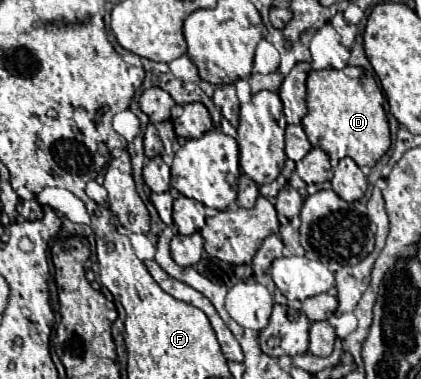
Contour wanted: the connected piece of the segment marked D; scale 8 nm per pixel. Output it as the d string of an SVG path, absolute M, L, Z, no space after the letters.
M358 66L342 70L312 70L308 74L308 114L302 118L302 128L312 146L322 148L332 162L344 156L352 158L360 168L372 168L390 148L390 130L384 112L385 97L377 80Z

